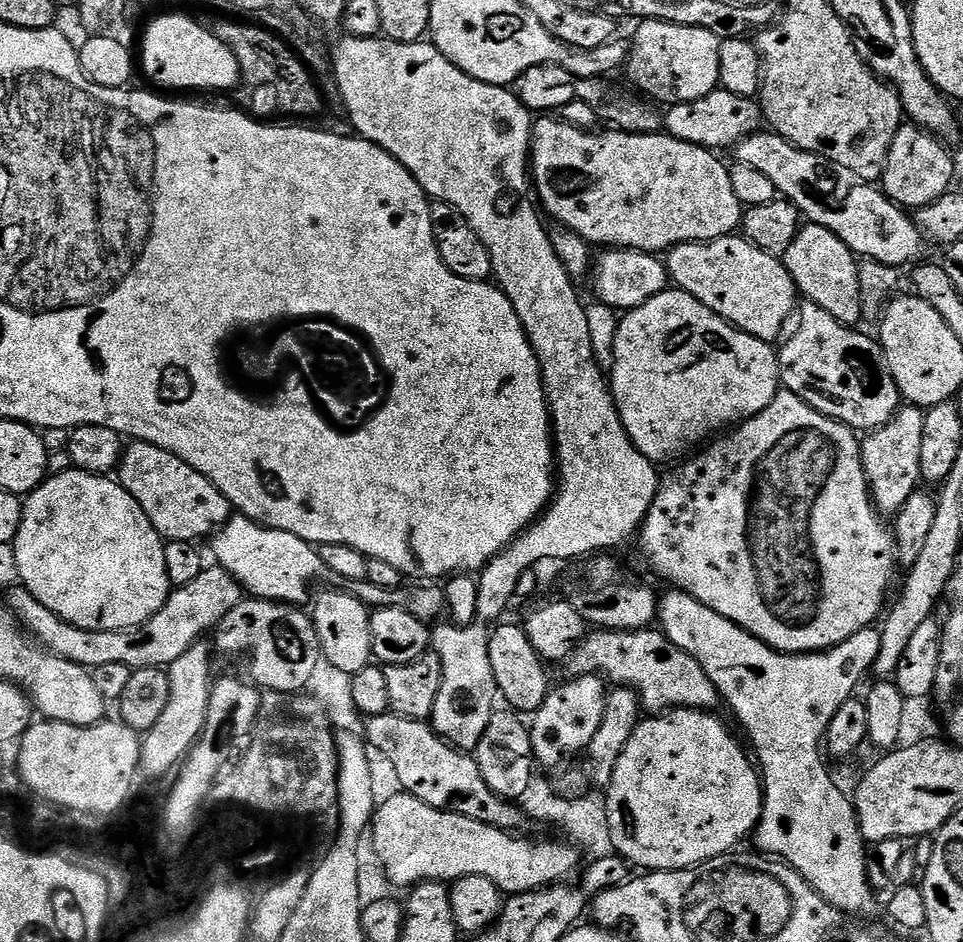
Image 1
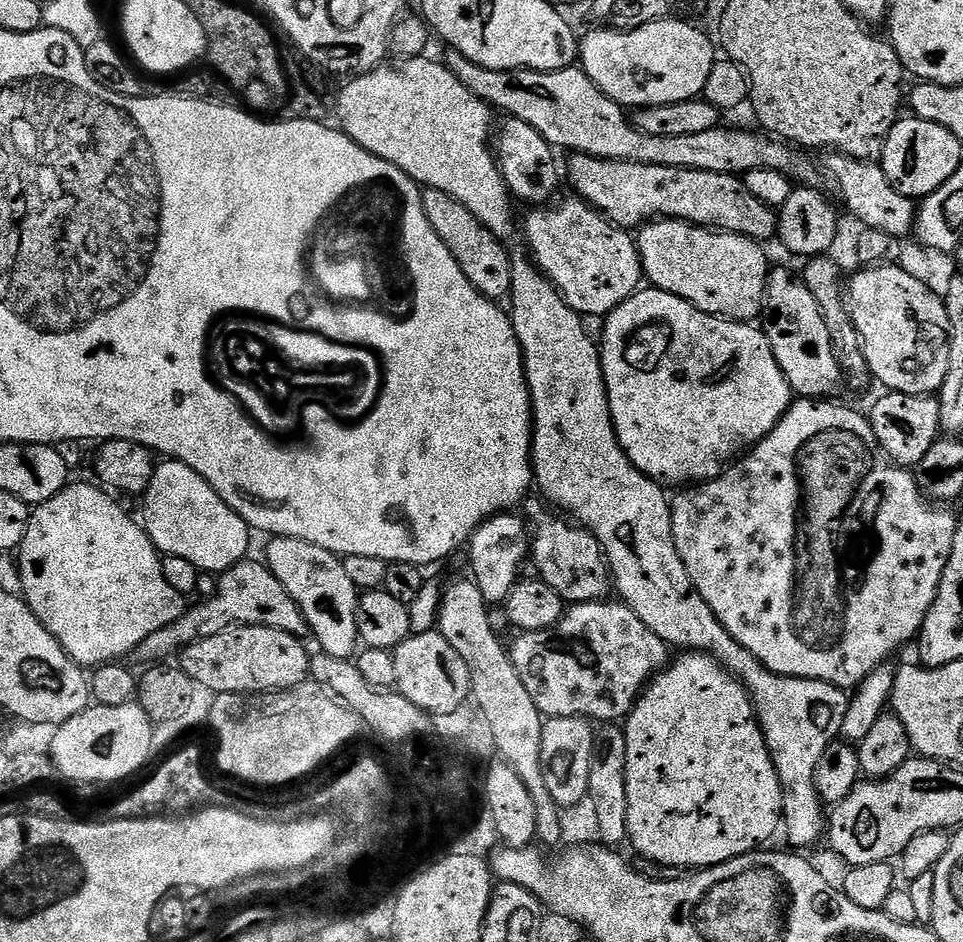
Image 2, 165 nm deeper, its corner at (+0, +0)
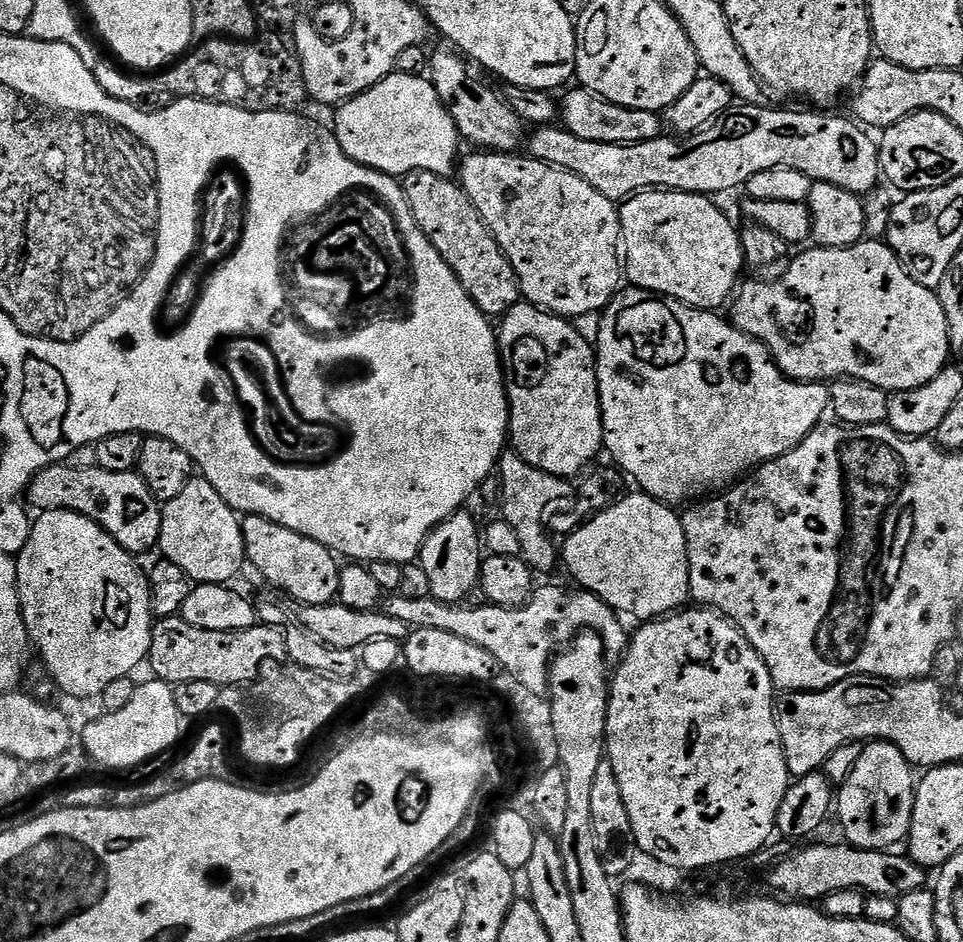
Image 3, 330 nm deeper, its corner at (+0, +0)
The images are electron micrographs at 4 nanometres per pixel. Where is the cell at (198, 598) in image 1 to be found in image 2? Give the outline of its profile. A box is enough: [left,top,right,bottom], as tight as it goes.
[135,558,308,666]

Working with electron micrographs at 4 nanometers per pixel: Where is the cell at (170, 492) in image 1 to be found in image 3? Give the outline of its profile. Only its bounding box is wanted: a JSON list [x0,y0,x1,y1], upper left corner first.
[158,478,246,585]

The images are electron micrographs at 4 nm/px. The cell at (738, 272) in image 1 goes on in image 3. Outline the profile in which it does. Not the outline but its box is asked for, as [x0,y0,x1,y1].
[619,190,746,310]

